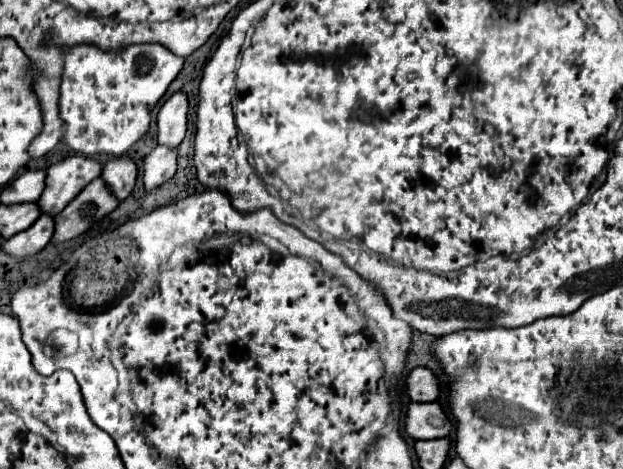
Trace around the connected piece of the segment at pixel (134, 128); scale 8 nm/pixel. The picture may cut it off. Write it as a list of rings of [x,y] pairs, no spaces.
[[[80,44],[62,48],[64,72],[60,82],[60,118],[64,122],[62,142],[76,156],[96,156],[96,154],[126,154],[132,144],[136,144],[150,128],[150,110],[158,104],[158,100],[168,90],[170,82],[182,70],[184,60],[172,54],[168,48],[160,44],[132,44],[118,52],[104,52],[96,44]]]

